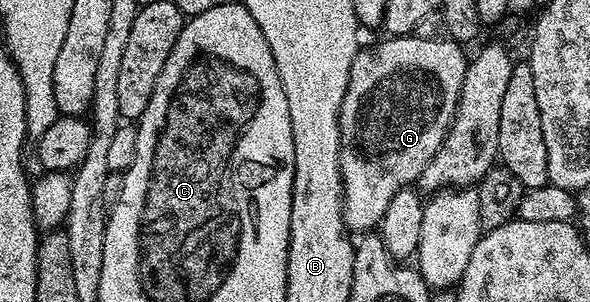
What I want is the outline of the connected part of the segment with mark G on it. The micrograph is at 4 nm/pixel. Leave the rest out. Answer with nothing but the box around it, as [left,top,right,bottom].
[339,34,469,234]

